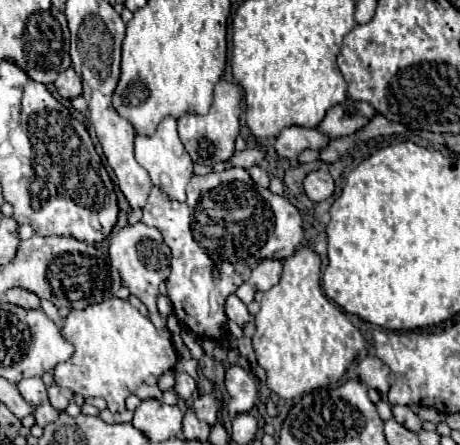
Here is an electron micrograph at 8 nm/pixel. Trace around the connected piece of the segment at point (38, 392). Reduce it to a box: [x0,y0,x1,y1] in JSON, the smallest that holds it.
[17,377,47,405]

